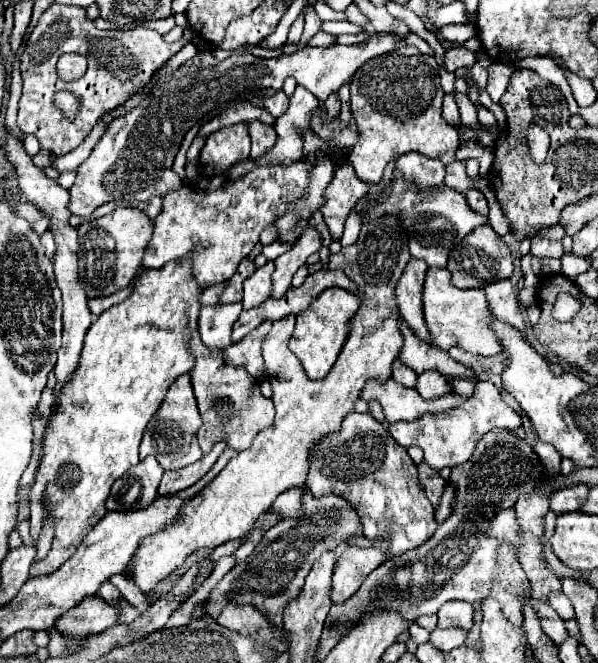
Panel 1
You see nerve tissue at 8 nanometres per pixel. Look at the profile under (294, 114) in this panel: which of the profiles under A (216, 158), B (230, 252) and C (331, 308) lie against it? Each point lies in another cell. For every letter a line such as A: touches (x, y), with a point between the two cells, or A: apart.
A: touches (237, 162)
B: touches (266, 164)
C: apart

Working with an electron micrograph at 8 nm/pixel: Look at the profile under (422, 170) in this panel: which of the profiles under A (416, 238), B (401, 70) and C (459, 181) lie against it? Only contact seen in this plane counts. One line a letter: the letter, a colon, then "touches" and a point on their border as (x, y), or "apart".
A: touches (414, 184)
B: touches (423, 154)
C: touches (444, 174)

